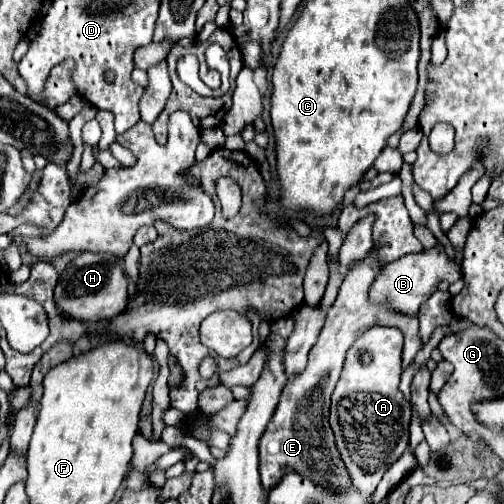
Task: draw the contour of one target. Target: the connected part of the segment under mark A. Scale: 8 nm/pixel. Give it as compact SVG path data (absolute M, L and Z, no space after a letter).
M374 326L366 330L354 346L346 354L344 372L334 388L332 406L330 406L330 426L336 436L336 448L348 468L352 486L362 494L372 494L382 480L384 472L402 456L408 448L408 426L412 418L412 410L404 394L398 390L400 374L402 374L402 344L404 336L398 328L390 326Z

